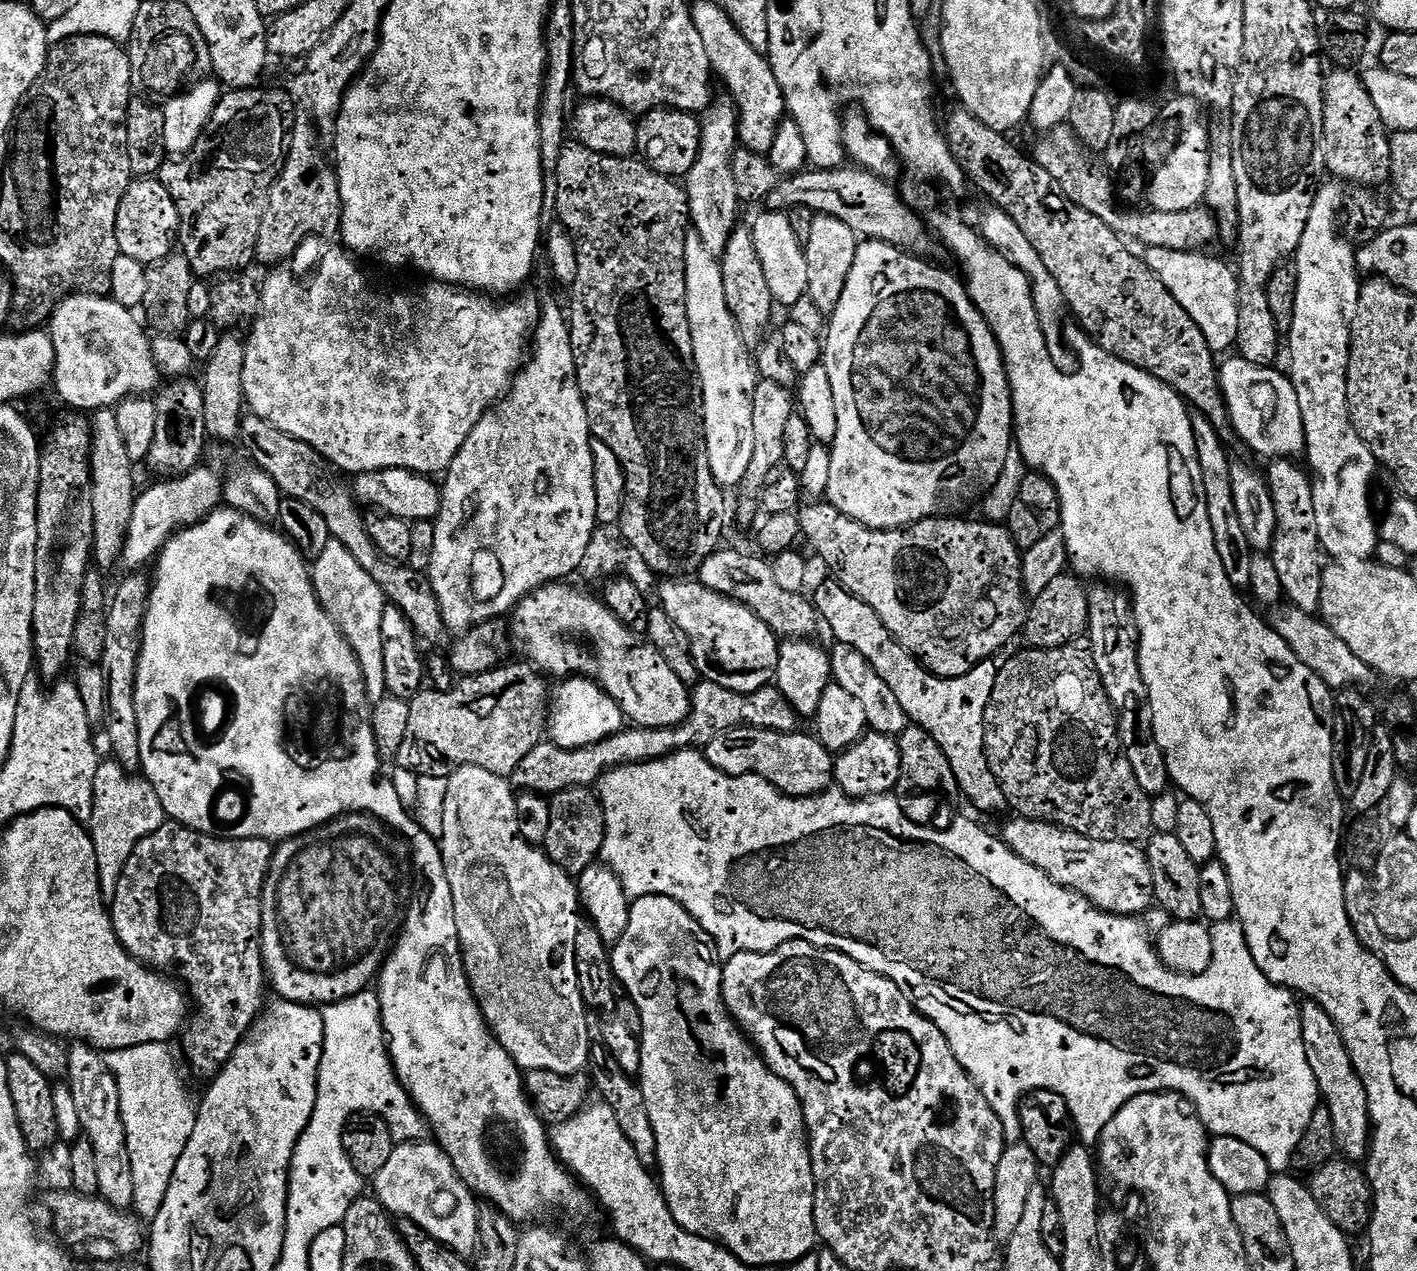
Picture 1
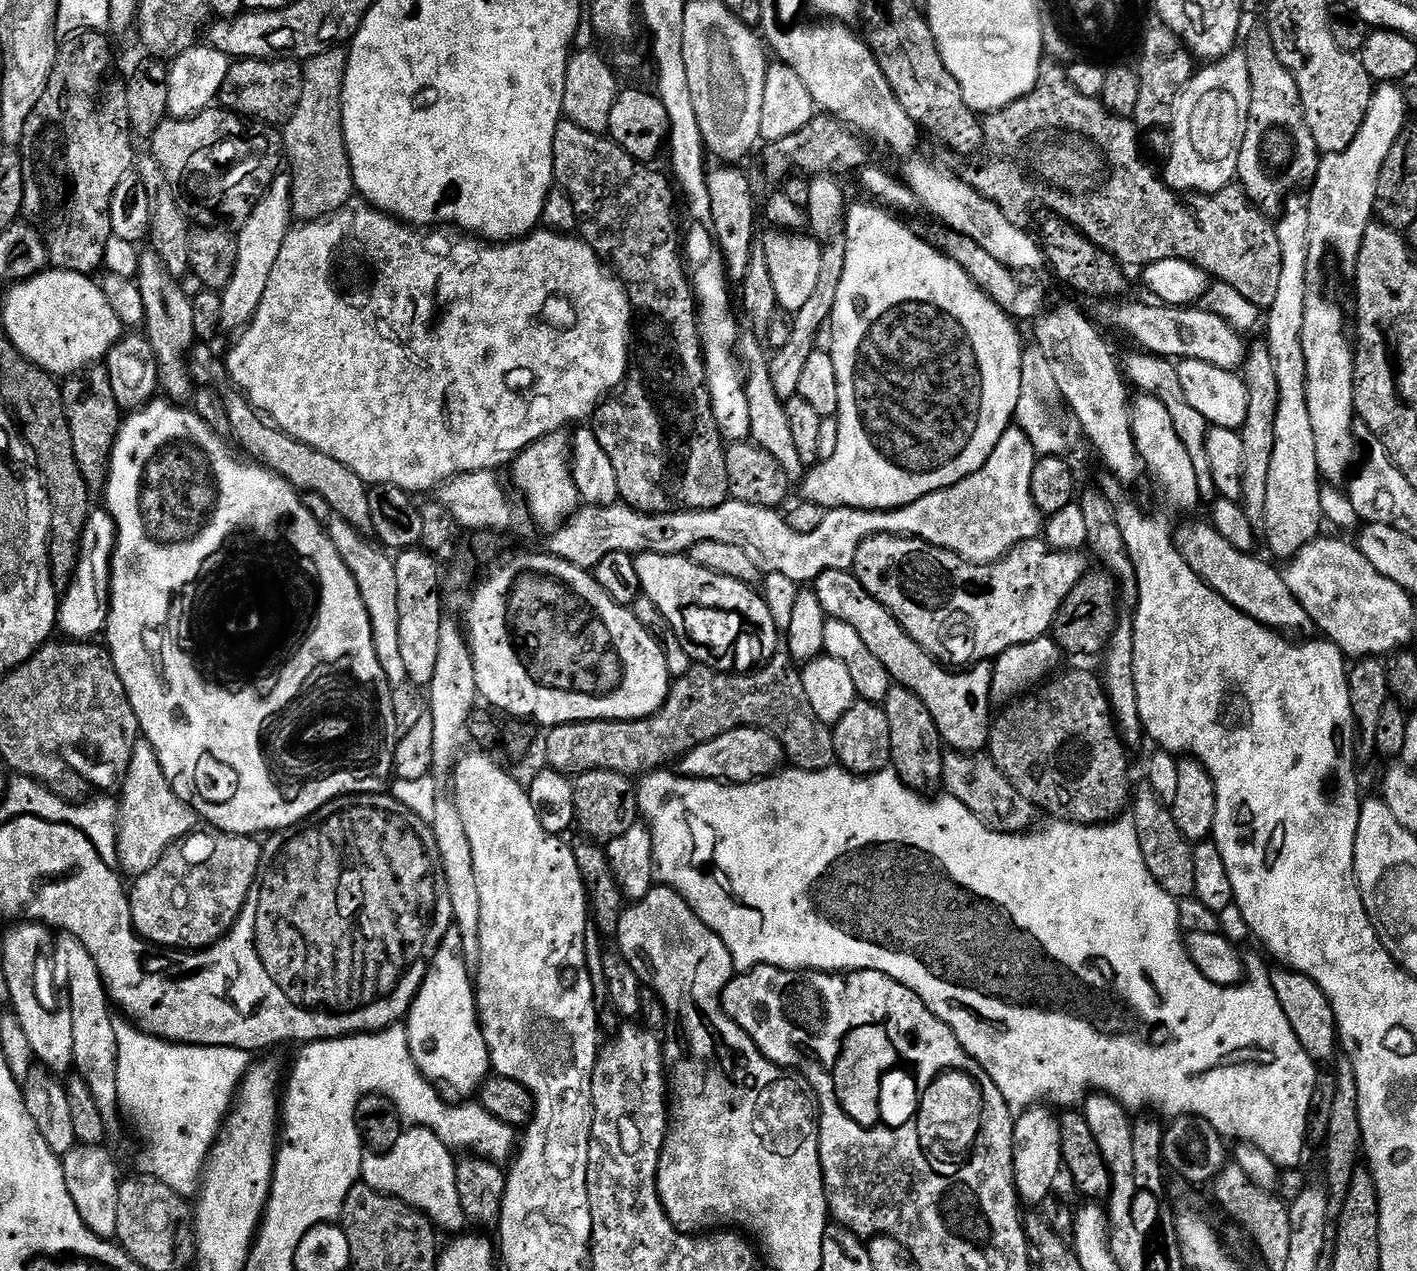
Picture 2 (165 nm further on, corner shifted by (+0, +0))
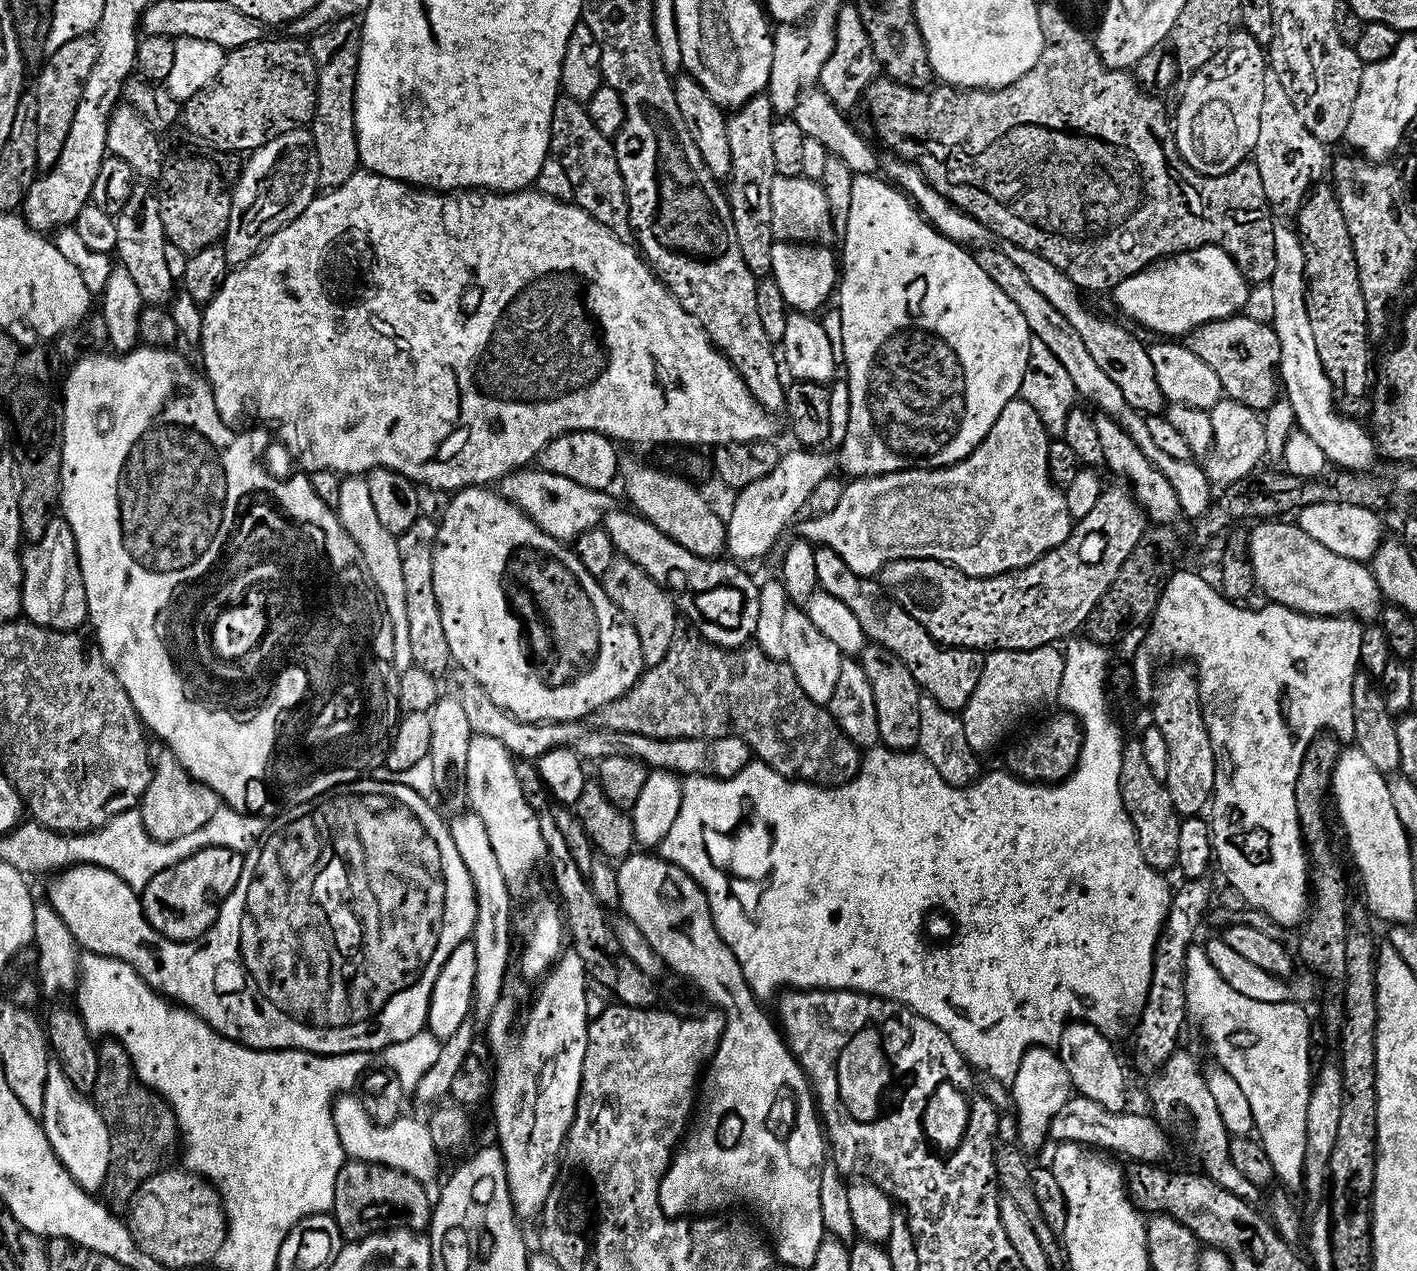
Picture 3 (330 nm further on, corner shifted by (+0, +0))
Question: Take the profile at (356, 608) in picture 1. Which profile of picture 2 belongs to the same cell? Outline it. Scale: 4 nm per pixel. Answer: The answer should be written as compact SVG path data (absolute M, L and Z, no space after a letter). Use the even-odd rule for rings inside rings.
M333 519L326 531L338 554L342 554L342 562L350 566L350 572L358 582L358 590L362 594L362 602L366 602L370 626L374 630L374 650L378 650L378 662L382 662L382 670L386 670L388 685L394 689L407 684L406 666L402 663L402 650L398 647L398 574L393 557L379 543L371 539L368 541L364 537L367 535L349 520Z

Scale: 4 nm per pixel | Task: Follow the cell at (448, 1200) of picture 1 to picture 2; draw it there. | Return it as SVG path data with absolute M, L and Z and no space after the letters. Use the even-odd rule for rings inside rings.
M412 1126L401 1131L398 1142L394 1142L392 1148L381 1152L369 1151L360 1167L360 1174L363 1183L374 1190L397 1196L411 1208L423 1212L437 1229L445 1228L452 1232L448 1234L456 1234L466 1224L462 1202L458 1198L456 1161L453 1149L447 1148L433 1132Z

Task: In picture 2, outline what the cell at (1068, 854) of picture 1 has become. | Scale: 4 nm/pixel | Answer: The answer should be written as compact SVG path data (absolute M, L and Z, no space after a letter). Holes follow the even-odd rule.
M945 751L942 788L947 795L958 798L958 802L962 802L962 806L966 806L966 810L970 810L970 814L974 814L974 818L978 818L992 832L1024 834L1037 823L1035 806L1020 793L1023 791L1017 785L1006 778L1006 774L994 763L991 755Z

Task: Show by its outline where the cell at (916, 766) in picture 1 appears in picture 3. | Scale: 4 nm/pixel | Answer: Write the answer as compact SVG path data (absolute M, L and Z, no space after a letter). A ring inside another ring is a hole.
M869 643L862 653L862 663L870 678L870 686L874 686L874 702L878 702L878 728L885 748L895 752L910 752L919 749L920 731L922 730L922 706L920 697L922 689L914 674L890 650L880 644Z

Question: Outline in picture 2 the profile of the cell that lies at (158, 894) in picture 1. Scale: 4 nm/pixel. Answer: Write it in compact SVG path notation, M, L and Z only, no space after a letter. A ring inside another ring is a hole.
M193 830L178 844L172 845L149 872L135 877L130 888L132 926L136 935L150 944L177 950L199 950L215 944L235 924L250 894L260 869L259 839L251 836L231 836L229 832Z

